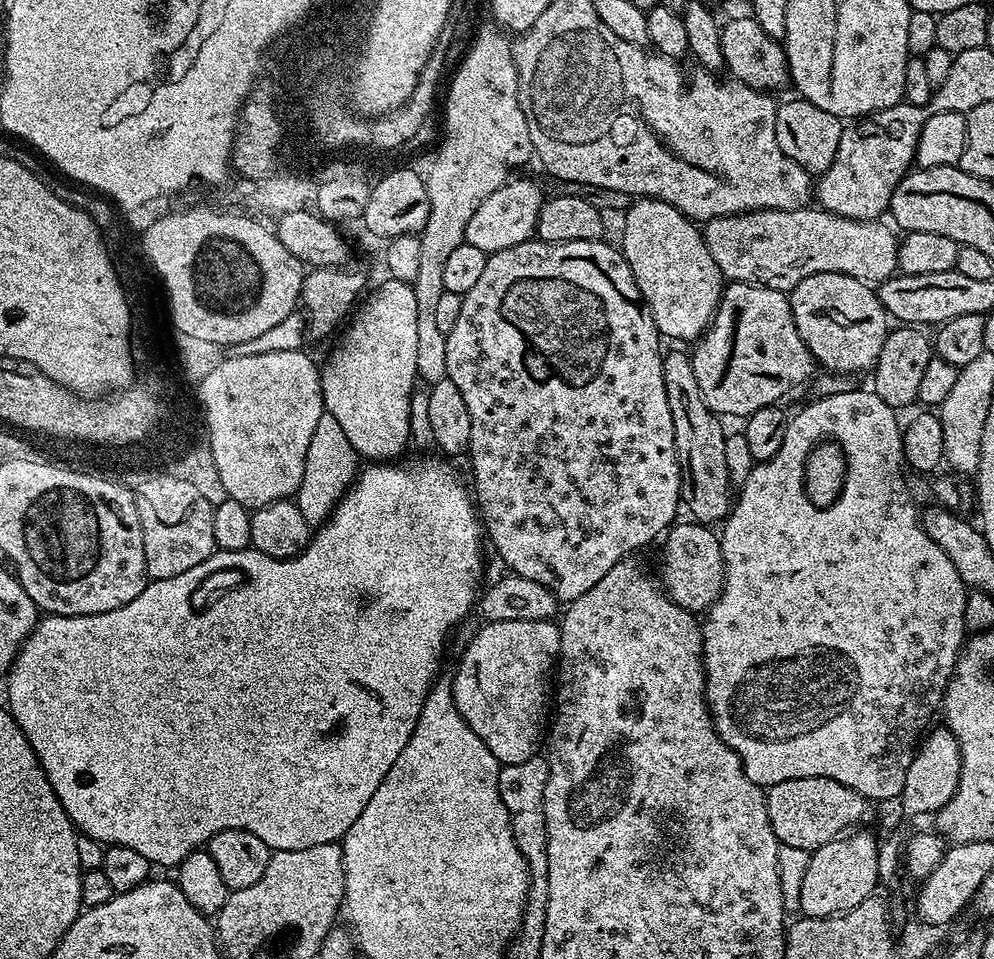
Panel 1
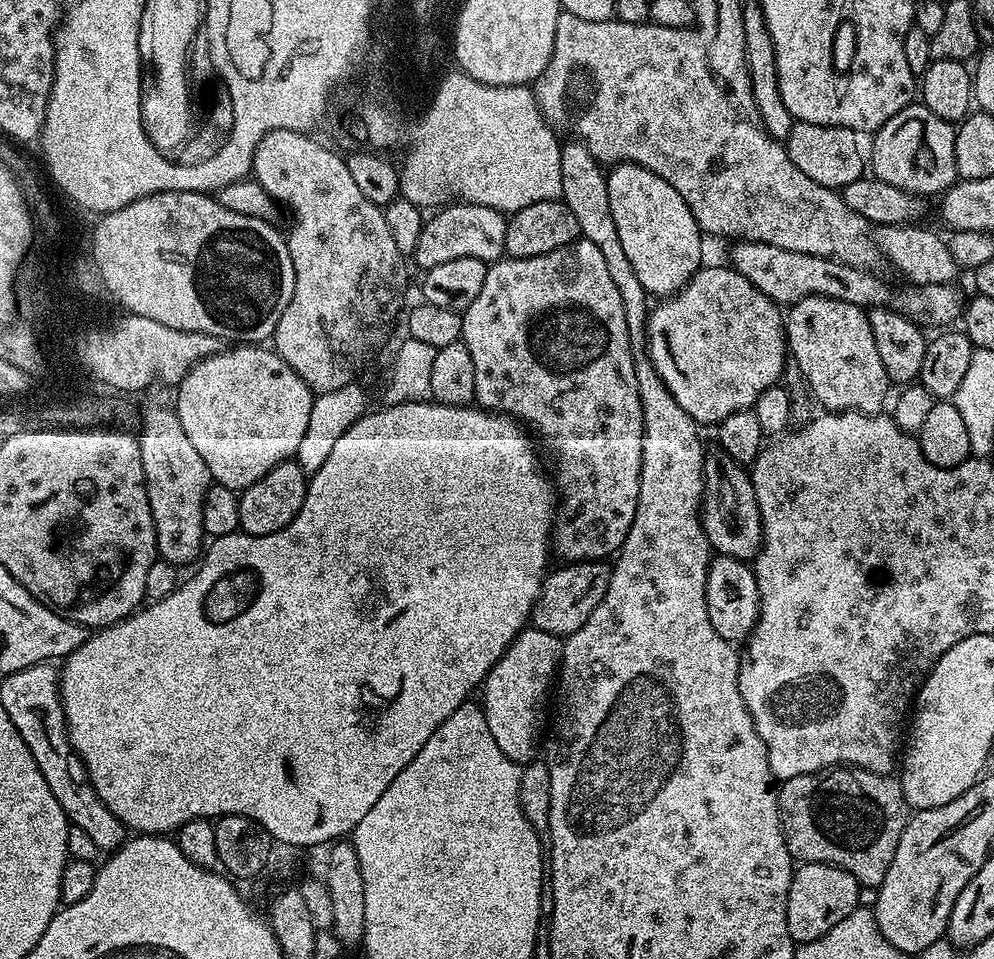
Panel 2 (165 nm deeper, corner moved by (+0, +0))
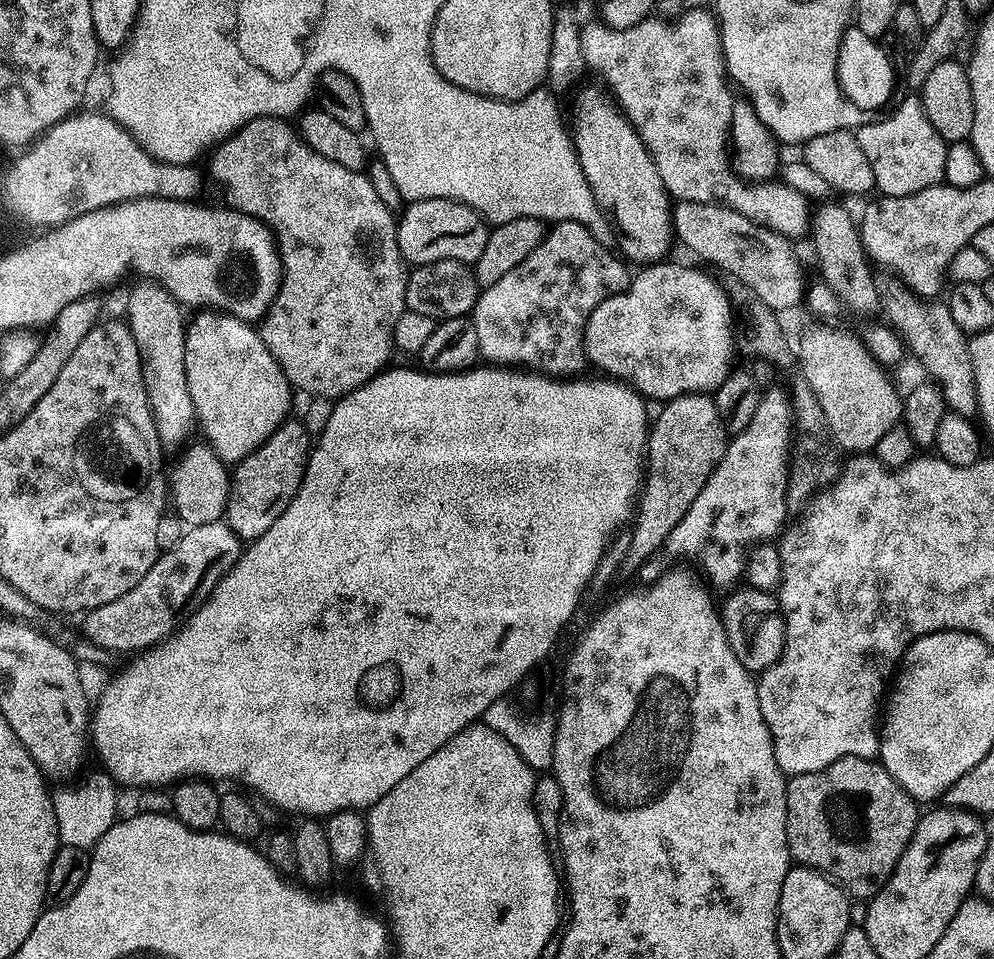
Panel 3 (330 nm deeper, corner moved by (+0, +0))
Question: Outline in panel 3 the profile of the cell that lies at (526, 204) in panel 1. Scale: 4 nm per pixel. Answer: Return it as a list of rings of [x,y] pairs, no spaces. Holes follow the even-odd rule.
[[[442,198],[411,201],[399,213],[396,225],[400,253],[412,266],[439,260],[460,260],[464,264],[475,265],[482,250],[486,250],[489,231],[488,221],[479,212],[465,204]]]

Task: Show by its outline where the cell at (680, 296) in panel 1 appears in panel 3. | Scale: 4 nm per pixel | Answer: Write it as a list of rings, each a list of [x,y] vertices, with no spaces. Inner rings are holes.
[[[597,88],[585,90],[584,97],[580,100],[580,109],[576,112],[576,128],[574,124],[576,157],[580,160],[582,170],[586,174],[586,182],[594,194],[596,203],[604,209],[620,235],[619,251],[629,261],[637,260],[637,265],[640,266],[663,261],[667,257],[664,255],[671,250],[672,244],[674,245],[673,201],[662,182],[662,174],[658,174],[658,166],[654,166],[642,138],[638,138],[635,126],[624,117],[623,112],[611,99],[603,100],[600,97],[601,89]]]

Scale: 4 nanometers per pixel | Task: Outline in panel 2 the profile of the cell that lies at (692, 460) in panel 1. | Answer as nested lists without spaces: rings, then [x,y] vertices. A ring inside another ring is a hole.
[[[723,450],[704,453],[704,494],[700,502],[700,525],[713,553],[745,562],[755,561],[764,545],[762,518],[749,469],[734,462]]]

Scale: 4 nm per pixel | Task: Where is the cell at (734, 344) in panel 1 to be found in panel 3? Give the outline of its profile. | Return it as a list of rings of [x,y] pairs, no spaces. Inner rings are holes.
[[[657,262],[641,267],[640,273],[633,275],[628,281],[628,287],[622,289],[618,294],[607,296],[602,303],[593,310],[588,325],[585,328],[586,354],[587,357],[600,368],[605,368],[609,377],[623,382],[636,389],[641,396],[667,402],[676,396],[687,396],[689,392],[699,392],[701,394],[715,393],[730,373],[733,371],[732,355],[738,352],[738,332],[732,329],[734,324],[734,309],[732,302],[723,283],[720,284],[712,276],[707,276],[704,272],[699,272],[696,268],[687,268],[684,264],[668,264],[669,262]]]

